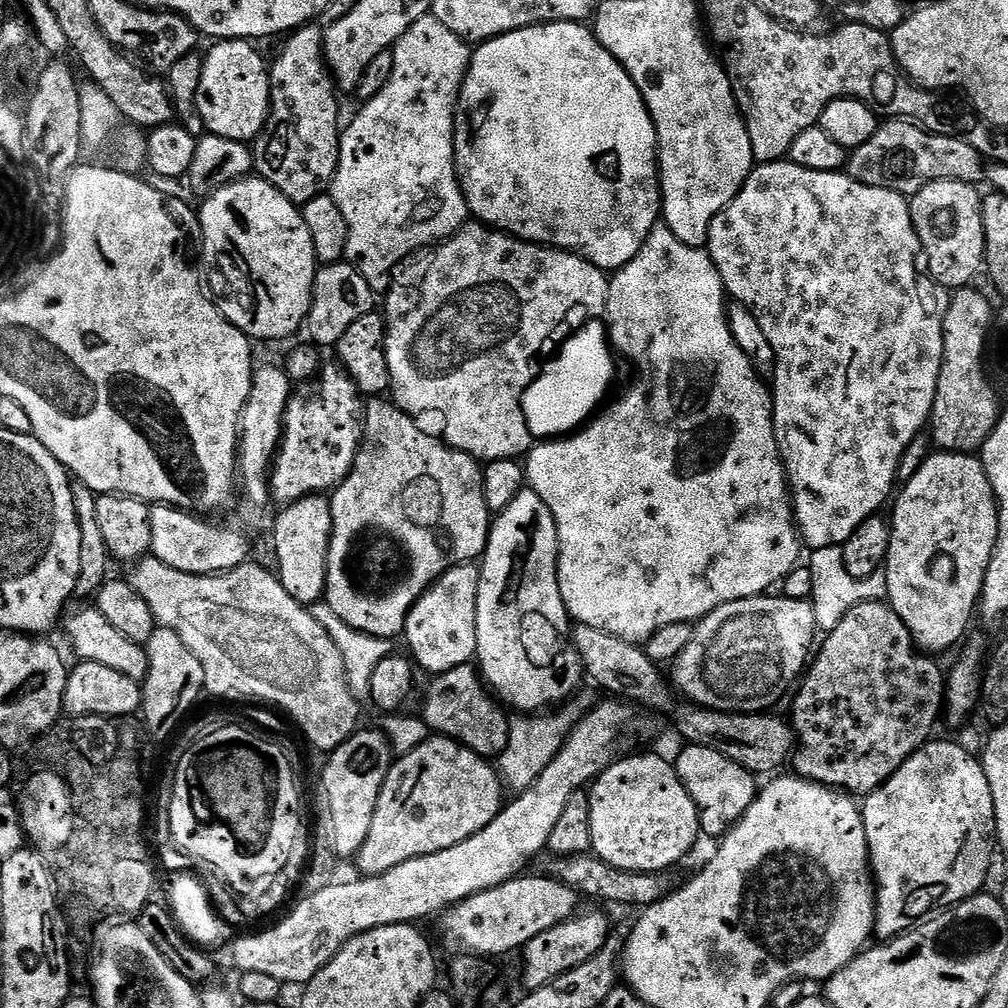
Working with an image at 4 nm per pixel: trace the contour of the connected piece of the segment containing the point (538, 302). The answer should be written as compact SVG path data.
M479 222L465 223L447 240L433 244L430 248L421 248L419 252L412 252L401 264L392 269L390 283L387 285L388 297L384 300L382 315L386 321L384 334L384 349L386 350L386 366L388 367L388 382L390 396L403 412L413 418L421 418L427 412L440 416L444 423L442 439L454 450L465 452L474 457L477 462L489 460L514 460L527 457L534 447L534 437L530 426L524 417L524 392L532 384L534 371L532 362L548 340L555 336L567 338L573 332L584 327L594 314L603 313L608 307L608 286L610 280L603 268L594 266L590 261L576 256L573 252L565 252L563 248L553 248L542 244L532 244L528 240L517 240L507 232L498 232Z

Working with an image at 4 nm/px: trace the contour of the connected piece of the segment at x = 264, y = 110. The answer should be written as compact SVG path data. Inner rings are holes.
M221 40L211 45L213 48L203 57L201 80L196 94L196 115L199 123L204 123L213 136L231 140L255 141L264 128L268 117L270 102L270 82L268 81L269 65L256 53L257 45L247 40Z

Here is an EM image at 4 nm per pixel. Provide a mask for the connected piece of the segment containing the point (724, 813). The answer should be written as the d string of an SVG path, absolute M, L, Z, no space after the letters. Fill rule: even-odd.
M684 746L680 757L675 757L674 767L682 786L686 786L690 798L694 798L696 808L700 811L700 830L705 837L727 836L728 831L744 817L746 810L750 810L758 791L757 777L753 773L726 758L726 754L718 754L718 750L710 750L706 746Z

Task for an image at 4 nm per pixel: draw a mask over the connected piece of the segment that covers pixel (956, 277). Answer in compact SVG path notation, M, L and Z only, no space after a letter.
M935 180L926 186L922 186L917 192L911 193L910 207L912 209L912 229L918 234L920 239L920 251L923 259L928 259L928 268L926 267L927 275L931 276L937 284L941 284L946 289L955 290L960 288L967 288L973 283L975 276L982 272L986 264L986 253L984 251L984 219L980 213L982 207L981 193L976 193L978 190L976 184L967 184L966 182L958 182L957 180Z

